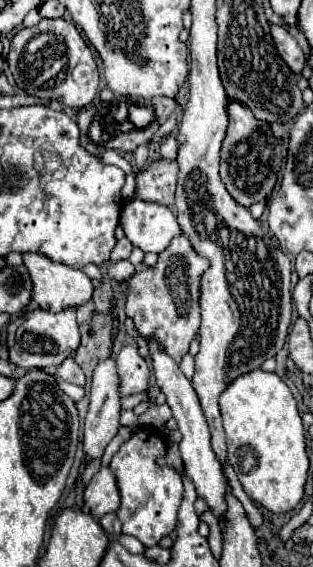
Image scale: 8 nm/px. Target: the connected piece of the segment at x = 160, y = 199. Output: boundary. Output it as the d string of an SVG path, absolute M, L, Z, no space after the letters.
M154 159L146 169L136 173L136 197L142 201L174 207L174 191L178 181L178 161Z

